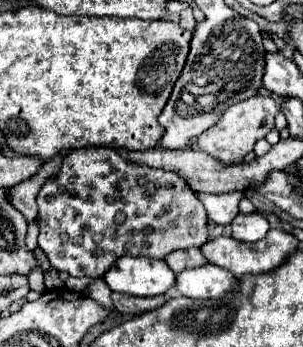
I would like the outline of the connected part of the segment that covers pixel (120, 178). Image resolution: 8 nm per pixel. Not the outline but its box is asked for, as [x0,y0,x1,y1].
[36,148,208,278]

